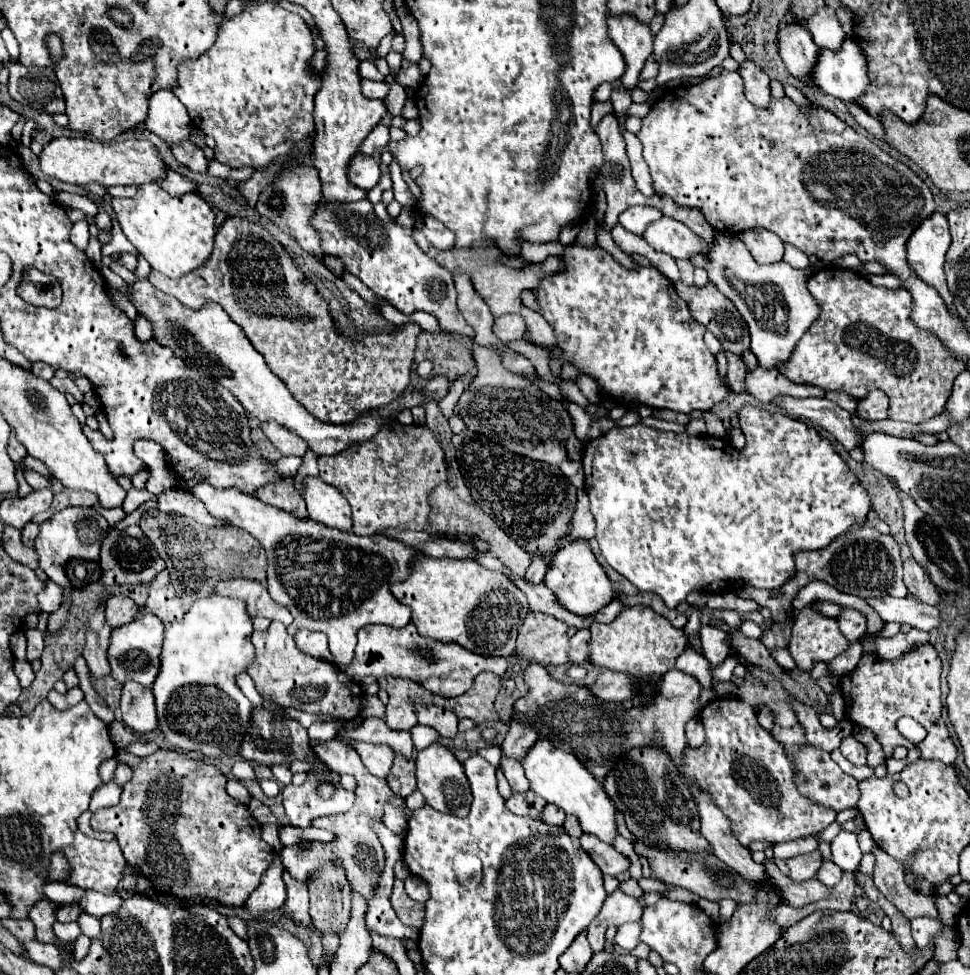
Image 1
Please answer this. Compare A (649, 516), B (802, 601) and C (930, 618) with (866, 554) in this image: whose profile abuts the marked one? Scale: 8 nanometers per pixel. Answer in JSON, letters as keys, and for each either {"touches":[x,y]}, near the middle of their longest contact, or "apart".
{"A":{"touches":[794,563]},"B":{"touches":[829,585]},"C":{"touches":[887,595]}}

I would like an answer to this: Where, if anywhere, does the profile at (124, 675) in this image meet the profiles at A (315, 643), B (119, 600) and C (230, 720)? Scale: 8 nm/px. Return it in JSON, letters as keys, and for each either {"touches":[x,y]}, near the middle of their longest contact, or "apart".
{"A":"apart","B":{"touches":[125,623]},"C":{"touches":[158,657]}}

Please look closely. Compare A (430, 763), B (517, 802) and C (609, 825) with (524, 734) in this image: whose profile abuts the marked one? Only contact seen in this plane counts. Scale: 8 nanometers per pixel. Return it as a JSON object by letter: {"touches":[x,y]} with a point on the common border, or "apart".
{"A":"apart","B":"apart","C":{"touches":[529,749]}}

